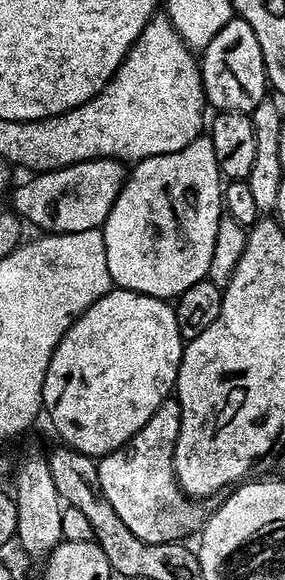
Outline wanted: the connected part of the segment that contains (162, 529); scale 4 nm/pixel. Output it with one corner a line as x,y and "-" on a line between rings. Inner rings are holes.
169,397
158,405
154,417
130,437
128,443
123,443
119,449
103,456
97,462
98,481
102,485
102,493
106,493
106,501
114,505
114,513
126,521
126,529
134,533
147,543
175,543
187,540
188,534
199,532
206,519
206,511
199,507
199,502
193,501
180,489
180,483
176,480
176,470
174,469
174,453
176,452
176,442
180,432
180,422
182,421
182,409
175,397

